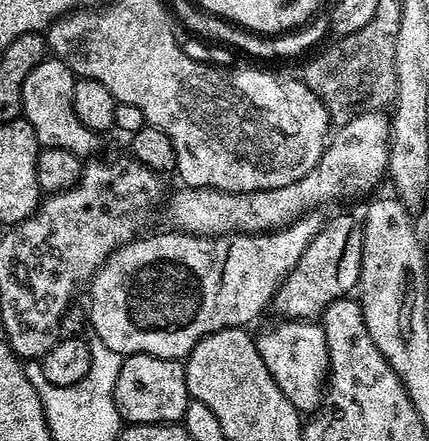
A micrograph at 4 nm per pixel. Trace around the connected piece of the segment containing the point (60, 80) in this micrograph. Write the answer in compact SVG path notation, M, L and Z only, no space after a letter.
M47 56L30 75L26 75L26 83L22 83L22 117L34 127L34 135L41 149L62 147L62 151L70 151L81 159L92 159L100 152L101 134L86 127L78 119L74 111L74 87L78 78L71 67L62 63L57 57Z

